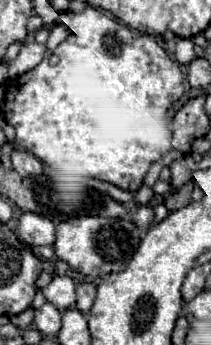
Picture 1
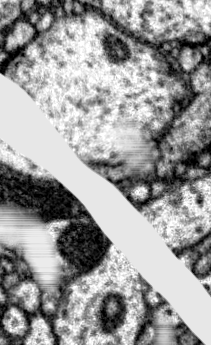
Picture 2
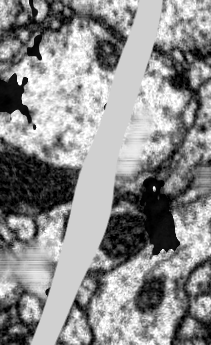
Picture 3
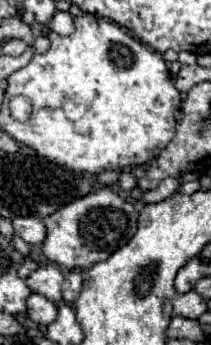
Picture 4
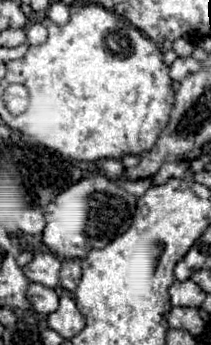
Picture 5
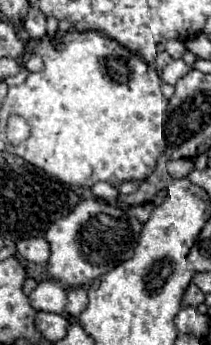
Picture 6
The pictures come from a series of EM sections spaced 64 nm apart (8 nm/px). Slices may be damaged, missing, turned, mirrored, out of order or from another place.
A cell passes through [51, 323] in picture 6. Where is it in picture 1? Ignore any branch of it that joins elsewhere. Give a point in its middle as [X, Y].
[49, 320]

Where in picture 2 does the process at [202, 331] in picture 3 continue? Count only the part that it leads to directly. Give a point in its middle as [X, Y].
[149, 337]

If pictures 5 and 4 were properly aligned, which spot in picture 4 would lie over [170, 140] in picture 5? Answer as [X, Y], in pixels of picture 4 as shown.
[173, 151]

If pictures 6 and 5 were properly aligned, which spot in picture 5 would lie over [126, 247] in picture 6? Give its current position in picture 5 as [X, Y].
[122, 220]

